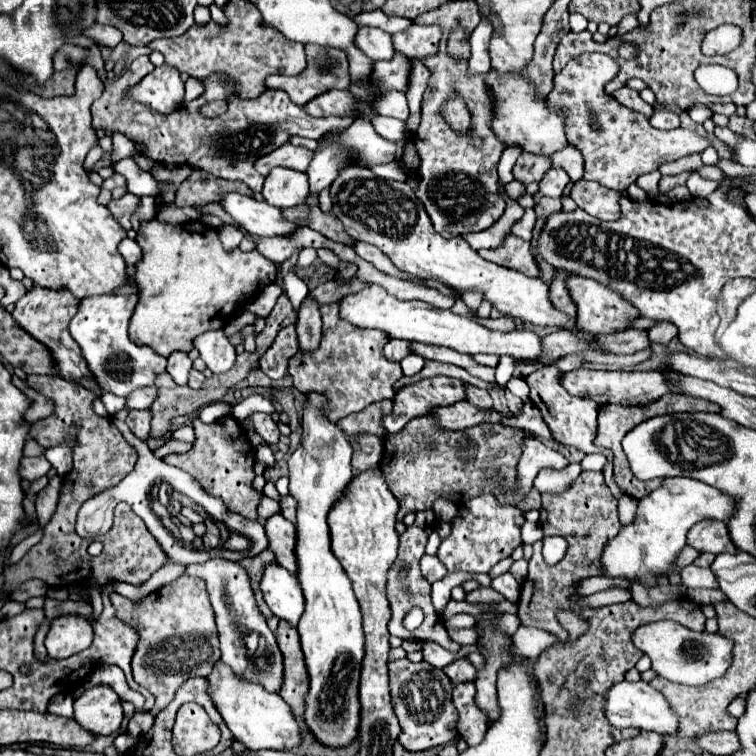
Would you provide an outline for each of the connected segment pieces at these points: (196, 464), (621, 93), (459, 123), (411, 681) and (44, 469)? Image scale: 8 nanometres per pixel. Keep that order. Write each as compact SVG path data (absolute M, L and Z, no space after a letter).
M225 416L213 424L203 424L201 420L195 420L193 428L197 434L193 450L185 454L171 454L165 458L165 462L189 472L211 496L221 498L227 510L249 520L257 520L257 504L261 496L251 488L251 482L255 478L255 450L251 448L245 430L233 416Z
M623 86L623 88L619 88L619 90L615 92L615 98L617 98L621 104L625 104L627 108L631 108L631 110L635 110L635 112L641 112L645 118L651 118L653 106L649 106L647 102L643 102L641 96L639 96L639 92L635 92L635 90Z
M455 96L447 100L441 108L441 114L445 116L443 120L449 124L449 128L455 130L457 134L467 134L471 130L471 112L467 110L463 98Z
M407 658L389 662L391 700L399 718L401 734L399 742L409 752L421 752L433 746L445 746L457 738L457 710L451 702L453 684L443 670L433 668L427 662L413 664Z
M37 456L37 458L21 458L19 464L19 476L25 480L35 480L39 476L45 476L49 472L51 464L47 462L45 456Z

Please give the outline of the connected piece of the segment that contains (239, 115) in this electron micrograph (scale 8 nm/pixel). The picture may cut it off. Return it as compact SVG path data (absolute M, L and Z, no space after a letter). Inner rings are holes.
M139 56L137 60L133 60L127 70L109 86L105 86L103 94L99 100L95 100L91 104L91 114L93 114L93 128L103 128L105 131L120 132L125 134L130 140L140 143L145 148L145 156L151 158L155 162L161 162L165 164L189 164L193 168L199 168L199 170L205 170L213 176L219 176L219 178L225 178L225 180L241 180L245 184L251 186L253 192L261 192L263 190L263 182L265 182L265 176L261 176L253 164L255 164L255 158L261 158L263 154L269 154L271 150L283 146L289 142L291 136L305 136L307 138L313 138L313 140L321 140L323 136L327 134L339 134L339 130L347 130L347 126L359 118L359 116L329 116L329 118L311 118L303 108L295 106L287 92L283 90L265 90L259 98L255 100L239 100L239 98L229 98L229 90L223 86L225 82L219 82L215 80L213 76L207 78L207 92L203 96L199 96L197 100L191 102L191 108L187 106L181 106L179 110L171 112L171 114L155 114L155 110L147 110L147 106L131 100L127 96L127 90L141 82L155 66L149 62L149 56ZM229 98L229 110L223 114L223 116L217 116L217 118L205 118L199 114L201 106L207 104L207 102L213 102L213 100L227 100Z

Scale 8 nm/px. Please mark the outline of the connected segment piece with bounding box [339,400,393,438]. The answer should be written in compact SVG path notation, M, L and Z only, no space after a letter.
M383 400L381 402L375 402L371 406L367 406L365 410L361 412L355 412L355 414L349 414L347 418L339 420L339 426L345 434L353 436L353 434L375 434L375 436L385 436L385 430L381 426L381 418L383 414L389 414L392 412L393 400Z

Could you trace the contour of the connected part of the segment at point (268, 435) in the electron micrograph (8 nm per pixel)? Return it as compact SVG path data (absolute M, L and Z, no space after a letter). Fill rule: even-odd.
M253 412L249 414L245 420L241 420L241 426L245 430L255 430L261 438L265 438L267 444L277 444L281 438L281 432L277 428L277 424L273 422L273 418L269 414L261 414L261 412Z

